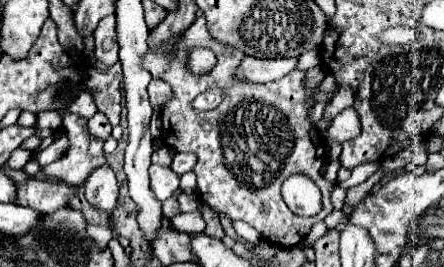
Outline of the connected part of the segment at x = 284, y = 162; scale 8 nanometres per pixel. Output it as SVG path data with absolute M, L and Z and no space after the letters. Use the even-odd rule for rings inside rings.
M198 16L198 20L180 34L176 48L168 48L168 52L173 50L176 51L176 55L171 59L165 56L165 45L159 46L156 50L148 47L142 63L144 70L148 70L152 74L152 78L160 78L172 86L172 98L168 100L168 104L164 104L164 108L160 112L162 132L166 136L164 144L176 152L194 152L196 154L198 164L192 168L192 172L198 178L198 190L200 190L198 196L202 198L202 202L212 206L216 212L228 214L230 220L242 220L242 222L254 226L270 244L274 244L278 248L298 246L310 232L312 224L324 220L334 210L332 202L330 202L334 182L326 180L322 174L326 160L328 160L326 150L324 148L320 150L320 144L322 144L320 132L316 132L316 128L312 126L312 122L308 118L308 114L314 106L316 88L314 90L306 88L306 72L292 70L288 76L268 82L268 84L238 80L236 68L240 66L244 54L232 50L232 46L228 46L228 44L224 46L224 44L212 40L212 36L208 36L208 30L204 28L202 16ZM198 46L210 48L212 52L216 52L216 58L218 58L216 68L208 76L194 76L186 68L188 48L198 48ZM208 88L222 88L226 98L220 102L218 108L214 108L210 112L194 112L194 108L190 106L192 98L196 98L200 92L204 92ZM292 174L308 174L316 182L316 186L322 190L322 200L324 200L322 218L300 218L288 210L288 206L284 204L284 200L280 196L280 186L282 186L284 178L288 178Z

